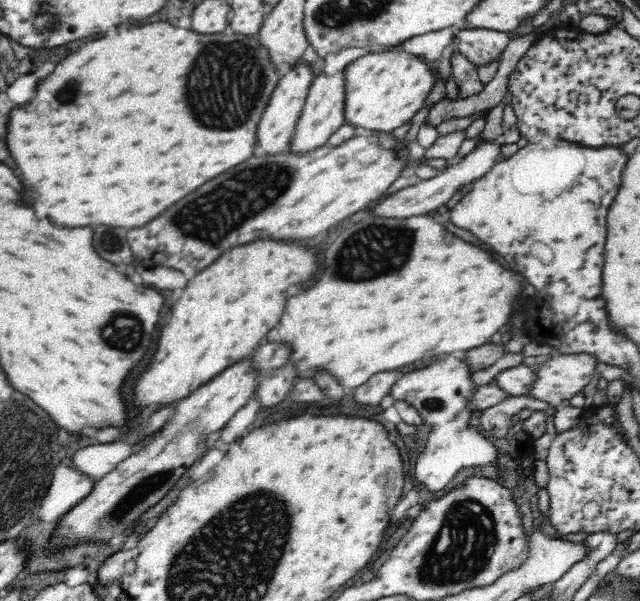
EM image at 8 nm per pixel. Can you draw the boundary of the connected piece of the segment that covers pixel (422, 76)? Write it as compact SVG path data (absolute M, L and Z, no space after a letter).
M386 49L370 52L352 60L344 69L343 119L345 124L361 132L391 134L410 122L422 108L434 77L424 63L424 57L389 53Z

